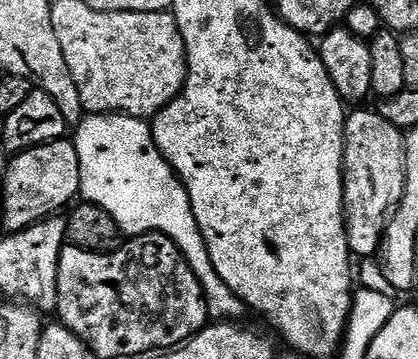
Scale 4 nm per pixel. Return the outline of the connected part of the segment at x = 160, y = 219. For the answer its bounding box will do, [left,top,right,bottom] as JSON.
[73,114,245,321]

